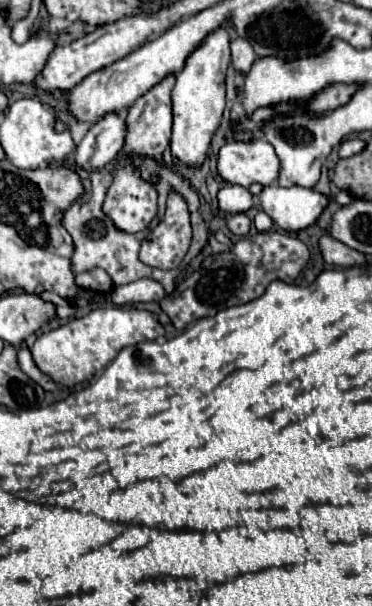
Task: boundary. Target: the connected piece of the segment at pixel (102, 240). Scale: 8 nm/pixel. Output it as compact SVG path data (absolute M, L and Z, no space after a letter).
M108 169L104 171L92 171L89 177L83 181L83 185L86 191L82 197L78 197L66 211L64 211L64 217L62 217L62 225L64 229L68 229L68 233L72 235L72 241L74 241L74 253L72 253L72 273L78 275L78 273L84 273L88 269L94 269L94 267L102 267L106 269L106 273L112 277L112 281L116 285L124 285L124 283L132 283L132 281L138 281L138 279L154 279L158 281L168 295L172 295L174 291L174 279L176 275L180 273L180 269L170 269L170 271L162 271L162 269L154 269L150 265L144 265L140 259L138 259L138 249L140 249L140 243L142 239L146 237L146 233L134 233L134 235L128 235L128 233L122 233L118 231L112 221L102 213L102 203L104 203L104 195L108 191L112 183L112 173Z

